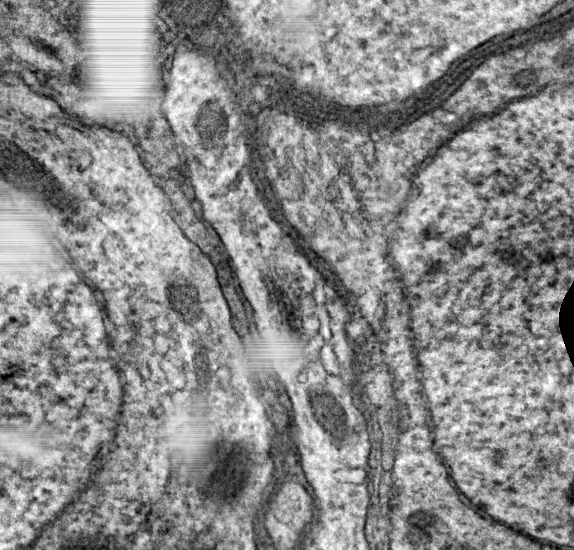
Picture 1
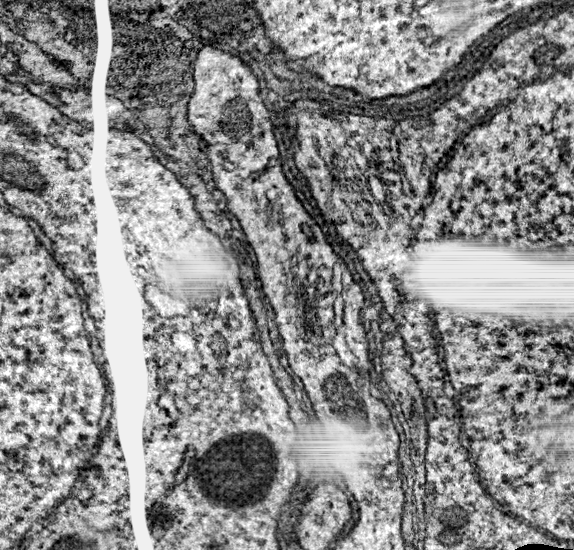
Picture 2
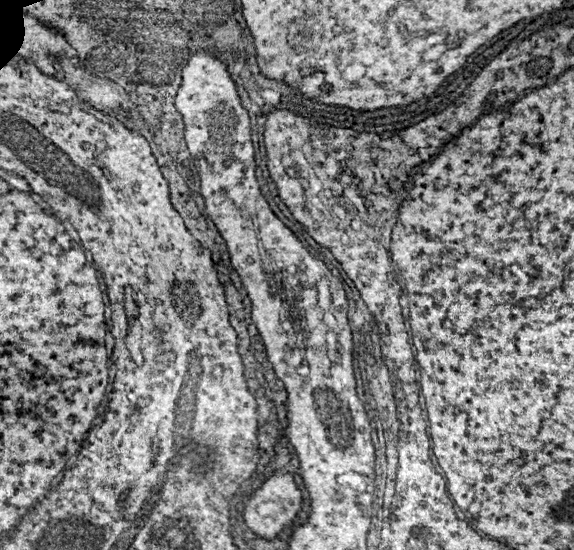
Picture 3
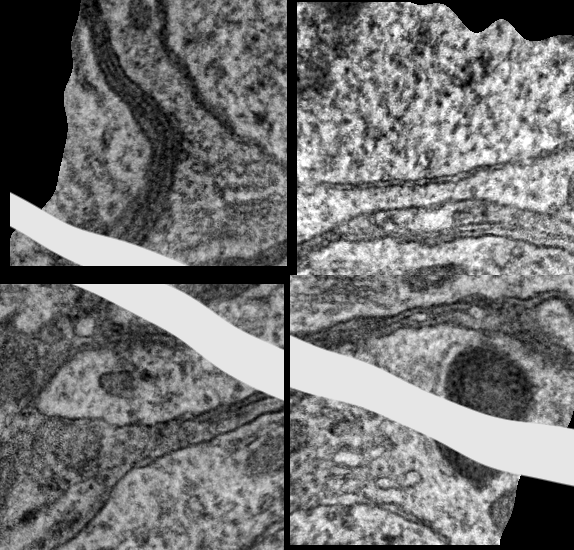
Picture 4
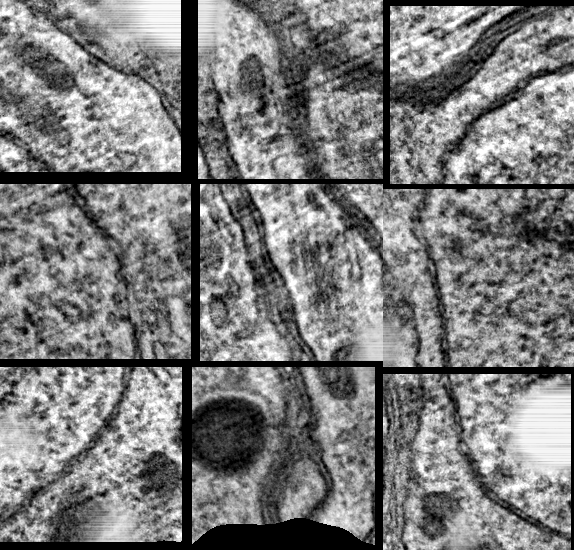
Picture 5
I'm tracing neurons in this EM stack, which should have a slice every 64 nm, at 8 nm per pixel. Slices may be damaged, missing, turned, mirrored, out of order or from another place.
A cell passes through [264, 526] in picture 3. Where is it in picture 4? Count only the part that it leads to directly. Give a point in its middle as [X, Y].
[557, 321]

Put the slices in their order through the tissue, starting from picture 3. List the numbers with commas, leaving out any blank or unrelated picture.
3, 1, 2, 5, 4

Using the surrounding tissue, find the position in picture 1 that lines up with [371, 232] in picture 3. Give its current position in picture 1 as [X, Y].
[365, 240]

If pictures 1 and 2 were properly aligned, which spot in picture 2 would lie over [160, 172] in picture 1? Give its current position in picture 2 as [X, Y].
[177, 167]

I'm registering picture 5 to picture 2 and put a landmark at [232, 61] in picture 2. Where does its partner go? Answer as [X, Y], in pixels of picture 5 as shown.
[247, 20]

